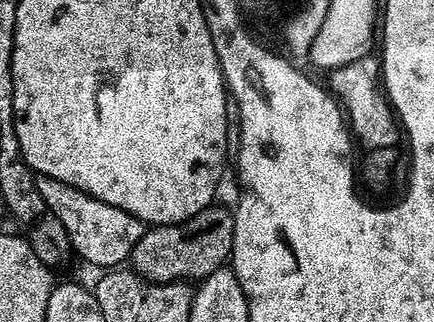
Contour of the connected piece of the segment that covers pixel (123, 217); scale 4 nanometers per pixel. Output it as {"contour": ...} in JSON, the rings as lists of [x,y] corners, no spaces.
{"contour":[[[43,177],[38,180],[38,189],[45,205],[65,225],[75,255],[79,254],[85,262],[95,267],[103,267],[99,269],[115,269],[130,260],[131,250],[141,240],[145,230],[145,224],[137,217],[113,205],[105,205],[105,201],[97,201],[97,197],[73,185],[65,185],[65,181]]]}

